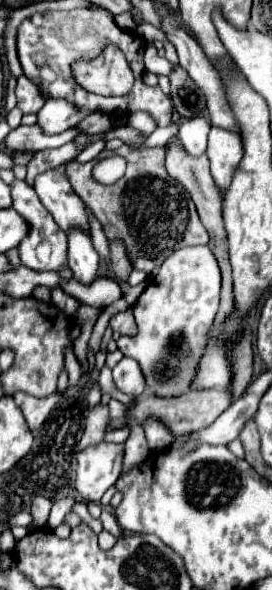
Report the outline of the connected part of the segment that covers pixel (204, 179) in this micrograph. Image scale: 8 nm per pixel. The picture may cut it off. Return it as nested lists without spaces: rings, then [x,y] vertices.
[[[169,146],[167,148],[167,172],[173,180],[181,182],[181,186],[185,186],[185,190],[191,194],[191,200],[197,206],[199,218],[203,222],[203,226],[207,228],[211,240],[209,240],[209,248],[213,250],[219,268],[221,268],[221,276],[223,276],[223,284],[221,284],[221,306],[219,306],[219,314],[215,318],[217,326],[223,326],[235,310],[235,302],[233,302],[233,278],[231,278],[231,266],[229,266],[229,250],[227,250],[227,234],[225,234],[225,226],[223,226],[223,218],[221,218],[221,208],[223,208],[223,198],[221,198],[221,190],[217,190],[211,170],[209,170],[209,160],[207,156],[199,156],[193,158],[189,152],[185,152],[179,146]]]

